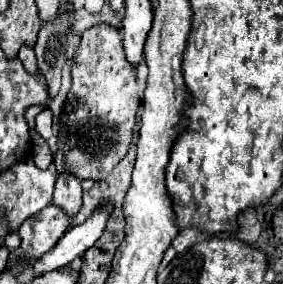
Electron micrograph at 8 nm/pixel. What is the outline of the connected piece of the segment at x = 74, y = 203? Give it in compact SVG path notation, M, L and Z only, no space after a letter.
M64 171L58 175L52 203L68 211L70 217L78 213L82 205L82 187L80 187L80 179L72 171Z

